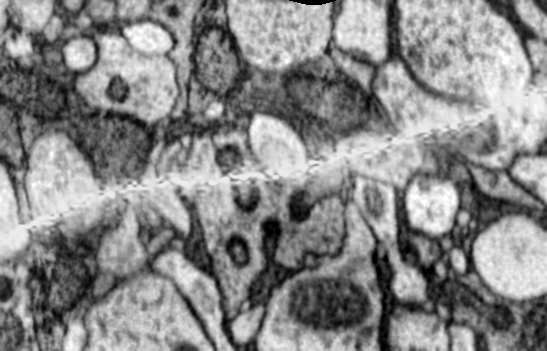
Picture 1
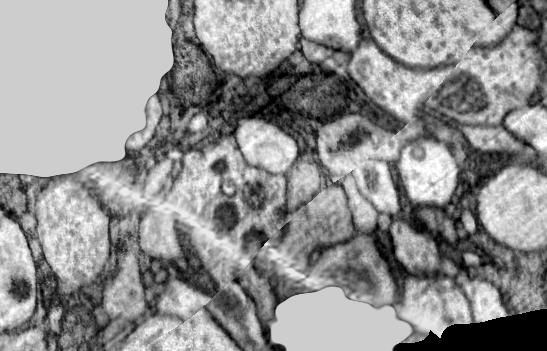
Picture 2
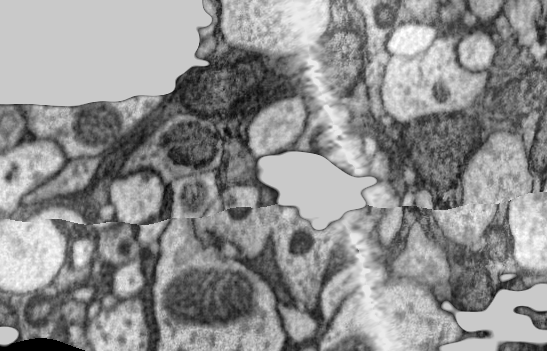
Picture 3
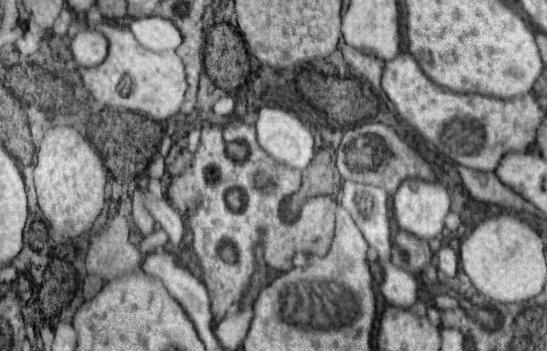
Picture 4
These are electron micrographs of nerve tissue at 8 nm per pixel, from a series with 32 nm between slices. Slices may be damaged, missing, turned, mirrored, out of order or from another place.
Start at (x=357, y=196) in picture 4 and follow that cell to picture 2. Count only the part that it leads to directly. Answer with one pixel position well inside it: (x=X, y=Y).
(x=375, y=181)

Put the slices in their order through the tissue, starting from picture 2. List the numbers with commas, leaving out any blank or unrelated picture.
2, 1, 4, 3

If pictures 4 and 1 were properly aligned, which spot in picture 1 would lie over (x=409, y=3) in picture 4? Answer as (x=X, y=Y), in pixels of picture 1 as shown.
(x=399, y=6)

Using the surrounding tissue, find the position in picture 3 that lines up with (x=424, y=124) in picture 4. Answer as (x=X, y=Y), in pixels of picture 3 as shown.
(x=134, y=115)

